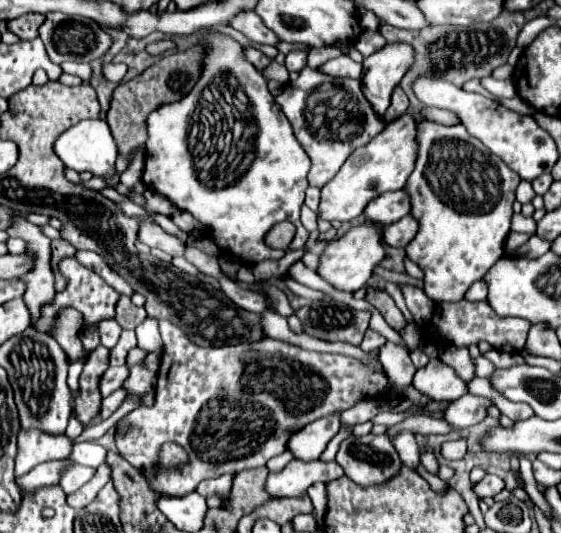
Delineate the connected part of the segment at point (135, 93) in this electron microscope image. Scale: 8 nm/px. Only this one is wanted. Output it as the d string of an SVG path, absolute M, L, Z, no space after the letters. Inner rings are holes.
M191 47L187 51L177 51L173 55L161 57L159 61L155 61L155 65L147 67L141 75L133 77L127 83L121 83L111 97L109 103L109 111L107 111L107 125L111 127L111 135L117 143L117 149L121 155L129 155L133 149L141 147L147 139L147 115L151 111L155 111L157 107L161 107L163 103L173 103L183 99L191 87L195 85L197 77L199 77L199 47Z

